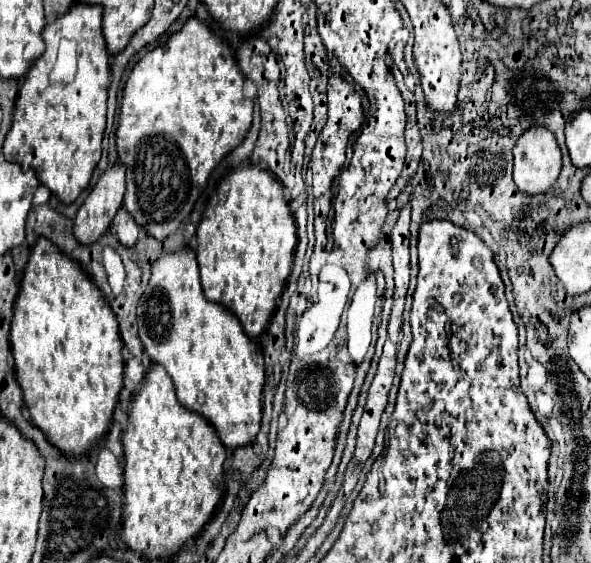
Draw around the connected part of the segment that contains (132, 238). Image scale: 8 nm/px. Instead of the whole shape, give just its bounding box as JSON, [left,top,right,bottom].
[112,209,140,247]

